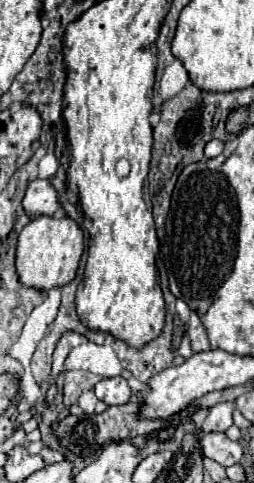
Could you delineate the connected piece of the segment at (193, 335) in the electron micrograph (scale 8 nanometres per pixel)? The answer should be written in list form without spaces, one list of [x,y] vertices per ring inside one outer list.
[[[192,313],[192,317],[190,317],[190,323],[188,323],[186,333],[190,337],[190,343],[192,343],[192,351],[194,353],[210,351],[210,343],[208,343],[208,337],[206,337],[206,329],[202,327],[202,323],[200,323],[200,319],[198,319],[196,313]]]

